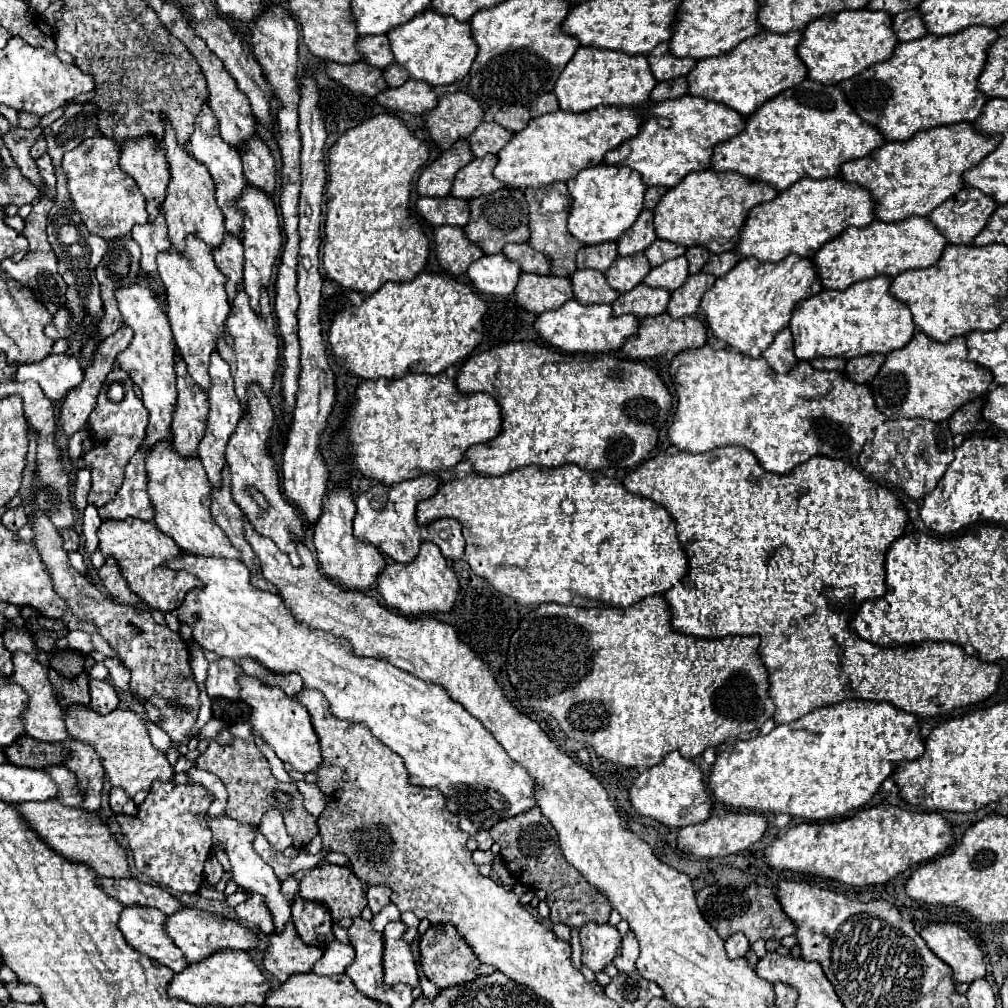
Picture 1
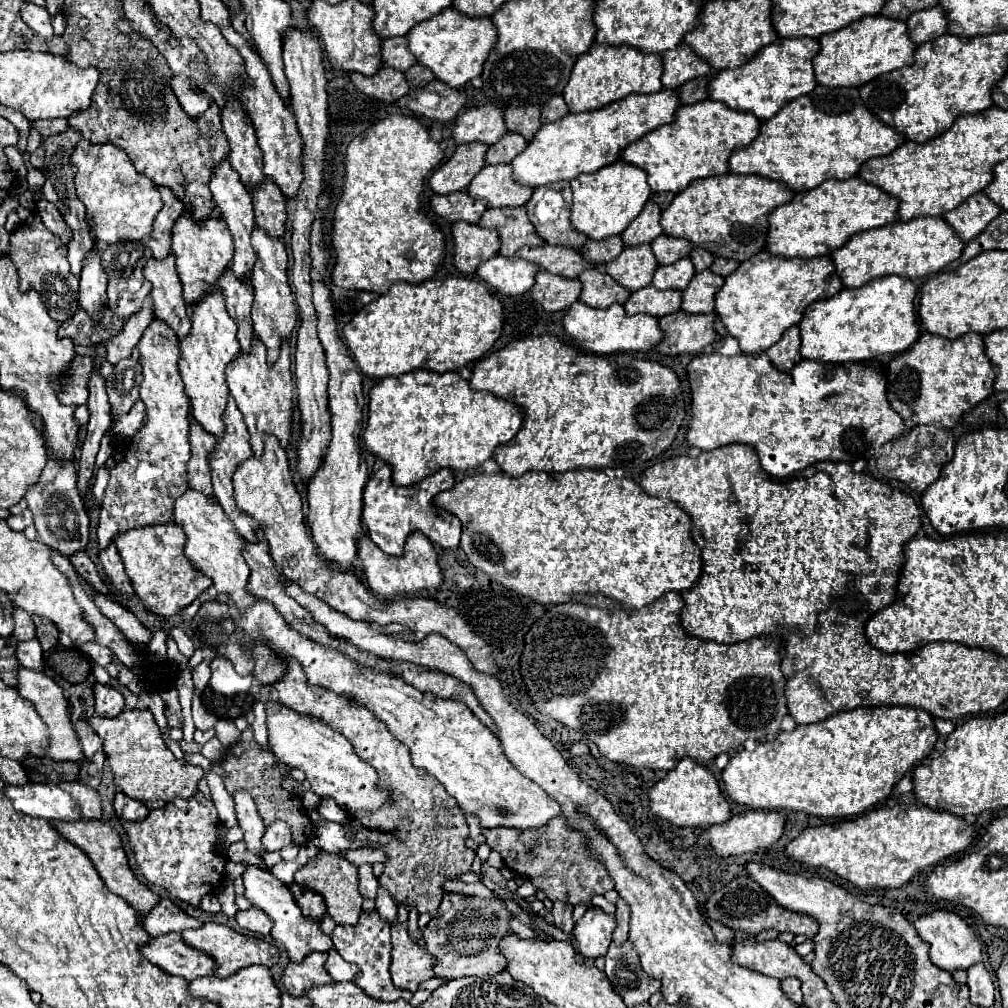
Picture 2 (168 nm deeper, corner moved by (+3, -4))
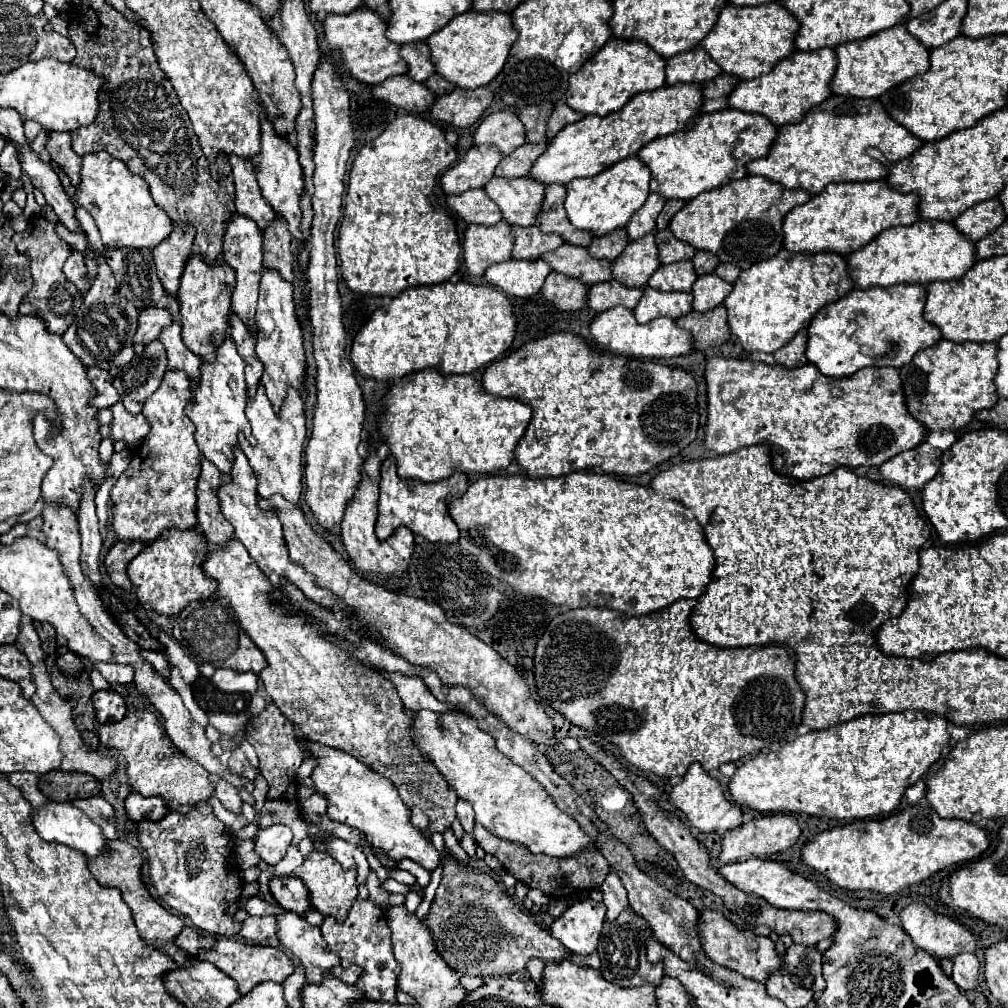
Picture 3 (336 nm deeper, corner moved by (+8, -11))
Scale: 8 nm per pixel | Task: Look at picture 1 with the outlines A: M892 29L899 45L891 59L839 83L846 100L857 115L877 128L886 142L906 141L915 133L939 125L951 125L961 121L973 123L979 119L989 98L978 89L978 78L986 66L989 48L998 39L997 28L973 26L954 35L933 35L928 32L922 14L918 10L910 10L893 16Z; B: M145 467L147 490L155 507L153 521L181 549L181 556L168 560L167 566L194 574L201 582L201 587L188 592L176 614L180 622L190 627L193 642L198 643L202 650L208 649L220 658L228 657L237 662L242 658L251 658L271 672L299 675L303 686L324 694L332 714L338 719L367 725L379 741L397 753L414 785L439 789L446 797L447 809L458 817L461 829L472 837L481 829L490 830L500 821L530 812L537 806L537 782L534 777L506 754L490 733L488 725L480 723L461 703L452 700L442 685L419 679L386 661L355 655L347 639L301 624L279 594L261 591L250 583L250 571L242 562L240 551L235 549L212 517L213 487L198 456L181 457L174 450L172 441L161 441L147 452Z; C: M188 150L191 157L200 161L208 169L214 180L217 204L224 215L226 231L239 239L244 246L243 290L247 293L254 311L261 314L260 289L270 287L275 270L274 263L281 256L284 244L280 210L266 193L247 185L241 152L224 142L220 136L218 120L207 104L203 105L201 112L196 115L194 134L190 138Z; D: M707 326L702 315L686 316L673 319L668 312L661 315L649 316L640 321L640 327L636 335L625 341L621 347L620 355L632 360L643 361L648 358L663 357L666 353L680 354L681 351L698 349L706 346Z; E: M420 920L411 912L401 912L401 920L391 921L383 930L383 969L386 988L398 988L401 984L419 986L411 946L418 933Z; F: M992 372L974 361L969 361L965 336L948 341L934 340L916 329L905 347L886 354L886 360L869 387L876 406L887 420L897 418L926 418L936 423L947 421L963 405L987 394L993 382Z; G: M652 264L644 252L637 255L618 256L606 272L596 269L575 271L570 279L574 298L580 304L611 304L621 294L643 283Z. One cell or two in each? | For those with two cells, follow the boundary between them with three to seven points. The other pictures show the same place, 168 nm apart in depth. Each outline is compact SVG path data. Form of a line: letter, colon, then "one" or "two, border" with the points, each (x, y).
A: two, border (928, 33), (920, 38), (899, 42)
B: two, border (181, 552), (187, 552), (190, 555), (227, 557), (240, 560)
C: two, border (247, 185), (236, 202), (236, 205), (243, 213), (241, 241)
D: one
E: two, border (401, 919), (406, 927), (404, 939), (409, 944)
F: one
G: two, border (605, 272), (604, 275), (607, 282), (620, 294)

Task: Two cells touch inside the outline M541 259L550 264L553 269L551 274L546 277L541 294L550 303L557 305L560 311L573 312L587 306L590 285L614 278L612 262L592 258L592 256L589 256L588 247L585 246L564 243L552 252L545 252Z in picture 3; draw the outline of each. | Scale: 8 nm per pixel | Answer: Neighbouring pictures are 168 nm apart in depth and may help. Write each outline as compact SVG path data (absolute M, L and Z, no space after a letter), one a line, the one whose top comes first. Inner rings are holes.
M564 243L552 252L545 252L541 259L550 264L553 271L579 278L588 285L614 278L612 262L592 258L589 256L588 247L585 246Z
M552 271L546 277L541 294L550 303L557 305L560 311L573 312L587 306L589 289L590 285L579 278Z

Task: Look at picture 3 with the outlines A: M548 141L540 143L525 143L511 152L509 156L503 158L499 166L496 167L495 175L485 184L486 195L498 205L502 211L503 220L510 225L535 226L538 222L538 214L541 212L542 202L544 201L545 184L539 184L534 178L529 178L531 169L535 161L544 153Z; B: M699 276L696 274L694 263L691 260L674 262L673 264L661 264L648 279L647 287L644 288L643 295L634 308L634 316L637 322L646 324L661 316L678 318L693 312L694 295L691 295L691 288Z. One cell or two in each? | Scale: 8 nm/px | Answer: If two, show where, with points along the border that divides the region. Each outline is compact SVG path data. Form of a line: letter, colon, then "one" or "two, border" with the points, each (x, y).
A: two, border (494, 175), (511, 178), (528, 177)
B: two, border (647, 286), (649, 285), (653, 289), (662, 291), (683, 290), (690, 292)

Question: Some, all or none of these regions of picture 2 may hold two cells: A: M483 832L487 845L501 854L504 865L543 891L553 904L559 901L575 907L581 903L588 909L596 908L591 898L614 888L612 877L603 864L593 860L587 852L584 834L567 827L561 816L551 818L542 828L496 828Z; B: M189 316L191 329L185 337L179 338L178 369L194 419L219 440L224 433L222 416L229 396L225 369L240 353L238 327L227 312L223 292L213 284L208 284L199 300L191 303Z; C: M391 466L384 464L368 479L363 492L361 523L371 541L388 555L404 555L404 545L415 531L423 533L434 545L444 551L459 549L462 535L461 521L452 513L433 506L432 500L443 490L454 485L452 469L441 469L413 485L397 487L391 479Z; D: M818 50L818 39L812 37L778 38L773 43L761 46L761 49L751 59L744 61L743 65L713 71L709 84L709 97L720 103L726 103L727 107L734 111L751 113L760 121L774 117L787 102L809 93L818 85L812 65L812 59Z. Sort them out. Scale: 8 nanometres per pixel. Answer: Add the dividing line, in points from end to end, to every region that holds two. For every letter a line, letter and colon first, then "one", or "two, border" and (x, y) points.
A: one
B: one
C: one
D: one

